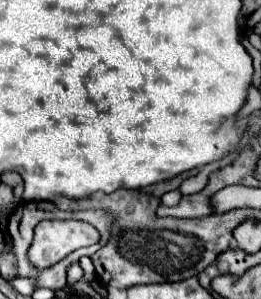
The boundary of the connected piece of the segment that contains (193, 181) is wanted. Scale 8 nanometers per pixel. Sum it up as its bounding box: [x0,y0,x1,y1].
[179,173,207,195]

